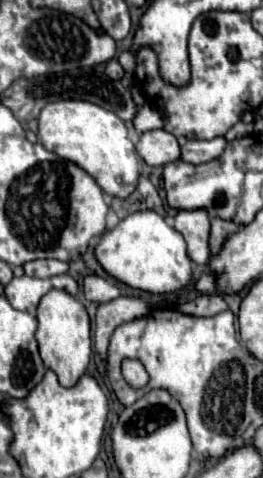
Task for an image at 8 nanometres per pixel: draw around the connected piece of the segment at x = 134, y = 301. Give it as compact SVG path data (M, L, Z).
M118 296L98 306L94 344L96 344L96 354L102 358L104 364L108 364L108 344L112 332L128 320L146 316L150 310L152 304L146 298L138 298L138 296Z

